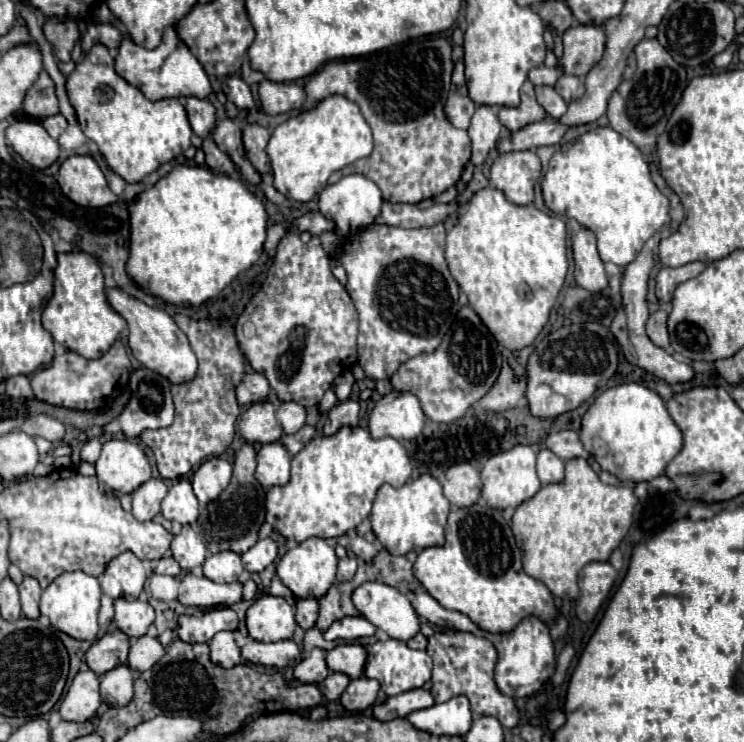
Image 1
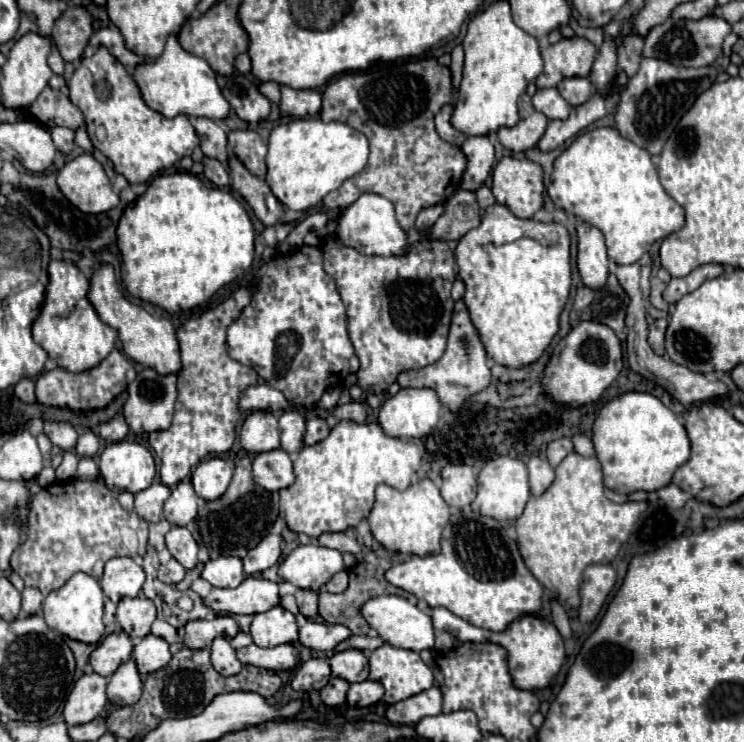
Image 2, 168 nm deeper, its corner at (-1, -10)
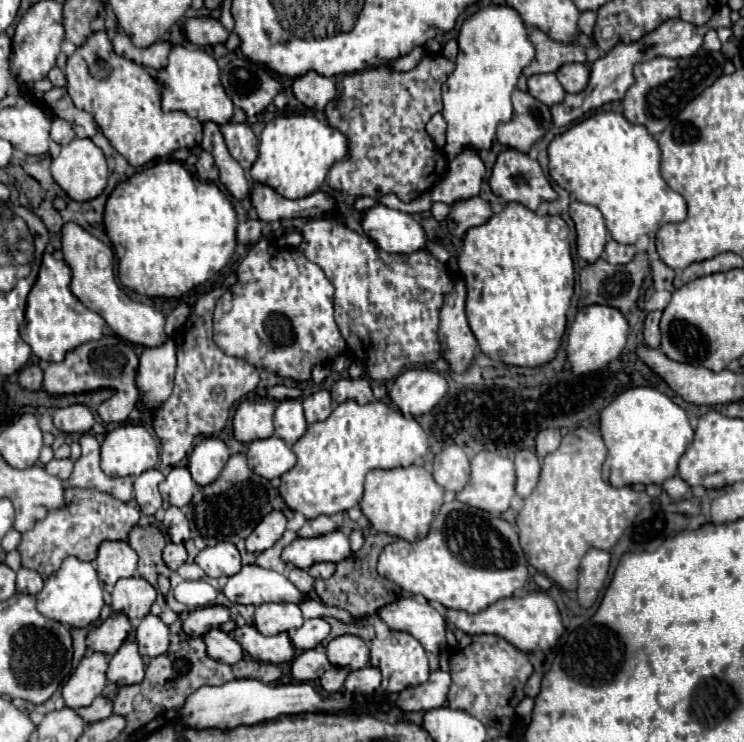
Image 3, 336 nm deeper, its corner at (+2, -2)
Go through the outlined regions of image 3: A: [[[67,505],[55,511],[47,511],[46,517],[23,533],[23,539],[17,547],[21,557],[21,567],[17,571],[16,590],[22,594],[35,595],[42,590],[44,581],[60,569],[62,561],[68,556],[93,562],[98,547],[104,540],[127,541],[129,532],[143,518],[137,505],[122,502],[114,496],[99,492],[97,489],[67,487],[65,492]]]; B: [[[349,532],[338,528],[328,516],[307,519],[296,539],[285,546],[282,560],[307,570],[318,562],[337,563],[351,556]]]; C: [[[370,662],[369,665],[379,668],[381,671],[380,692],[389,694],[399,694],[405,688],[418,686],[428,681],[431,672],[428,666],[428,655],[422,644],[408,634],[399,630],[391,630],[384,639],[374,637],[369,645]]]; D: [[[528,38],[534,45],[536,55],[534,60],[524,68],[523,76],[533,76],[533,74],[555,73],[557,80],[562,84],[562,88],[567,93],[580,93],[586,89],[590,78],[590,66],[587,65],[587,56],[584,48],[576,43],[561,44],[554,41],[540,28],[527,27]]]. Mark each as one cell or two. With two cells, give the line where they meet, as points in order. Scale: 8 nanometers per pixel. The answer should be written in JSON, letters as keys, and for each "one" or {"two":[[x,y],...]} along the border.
{"A":{"two":[[21,567],[25,566],[35,570],[45,580]]},"B":{"two":[[338,528],[322,535],[297,537]]},"C":"one","D":{"two":[[586,64],[584,62],[568,62],[564,63],[554,72]]}}

